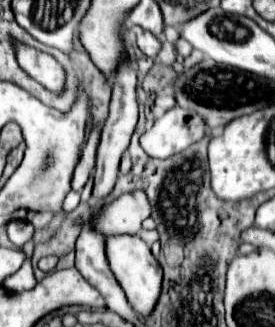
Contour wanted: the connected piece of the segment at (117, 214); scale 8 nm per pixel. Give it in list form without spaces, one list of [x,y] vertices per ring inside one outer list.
[[[142,191],[122,195],[104,207],[100,217],[96,217],[96,225],[106,235],[136,235],[142,221],[150,217],[150,205]]]

